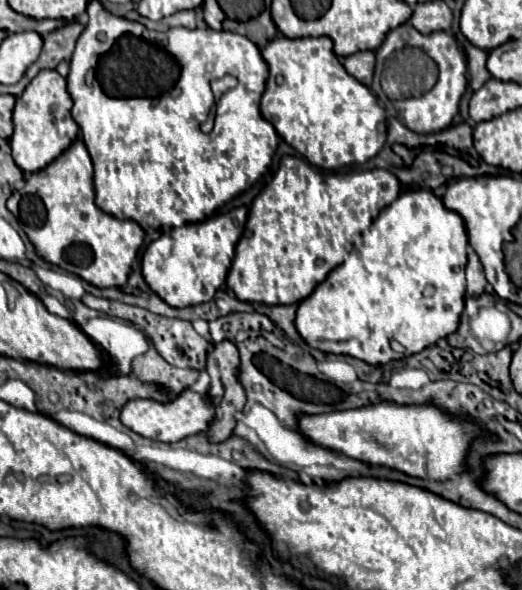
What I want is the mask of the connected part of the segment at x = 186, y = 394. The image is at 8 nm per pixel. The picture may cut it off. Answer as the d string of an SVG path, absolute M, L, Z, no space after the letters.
M186 387L180 395L176 395L174 399L170 399L166 403L160 403L154 399L132 399L124 405L120 419L126 427L140 433L142 437L158 439L164 443L174 443L174 441L186 439L190 435L204 433L206 427L214 419L214 403L212 403L212 397L208 393L200 395L200 393Z

